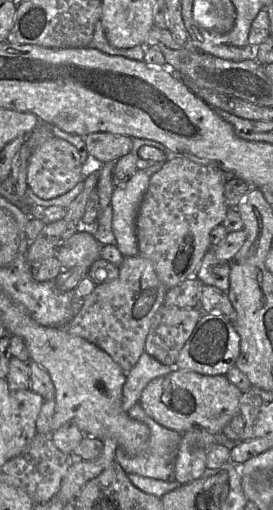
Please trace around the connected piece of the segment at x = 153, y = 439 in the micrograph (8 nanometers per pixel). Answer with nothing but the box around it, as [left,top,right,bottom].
[115,403,181,481]

